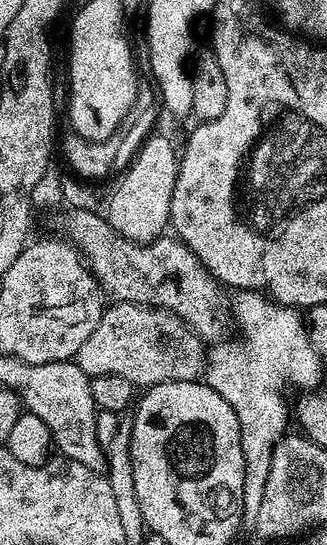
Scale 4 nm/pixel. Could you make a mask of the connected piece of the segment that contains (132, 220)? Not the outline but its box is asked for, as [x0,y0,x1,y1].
[106,135,180,245]

